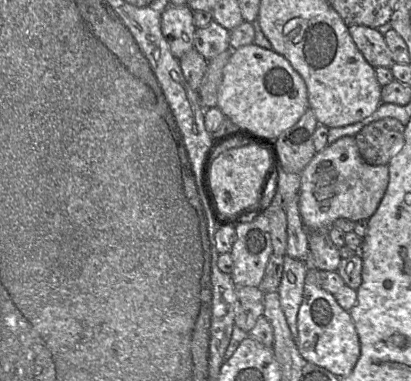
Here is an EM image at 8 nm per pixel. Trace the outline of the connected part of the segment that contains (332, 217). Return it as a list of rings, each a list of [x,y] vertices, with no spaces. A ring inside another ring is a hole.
[[[343,136],[317,152],[300,174],[301,186],[298,205],[303,224],[307,230],[329,229],[334,221],[344,217],[355,222],[368,220],[377,210],[388,186],[388,165],[368,164],[361,156],[355,136]]]

